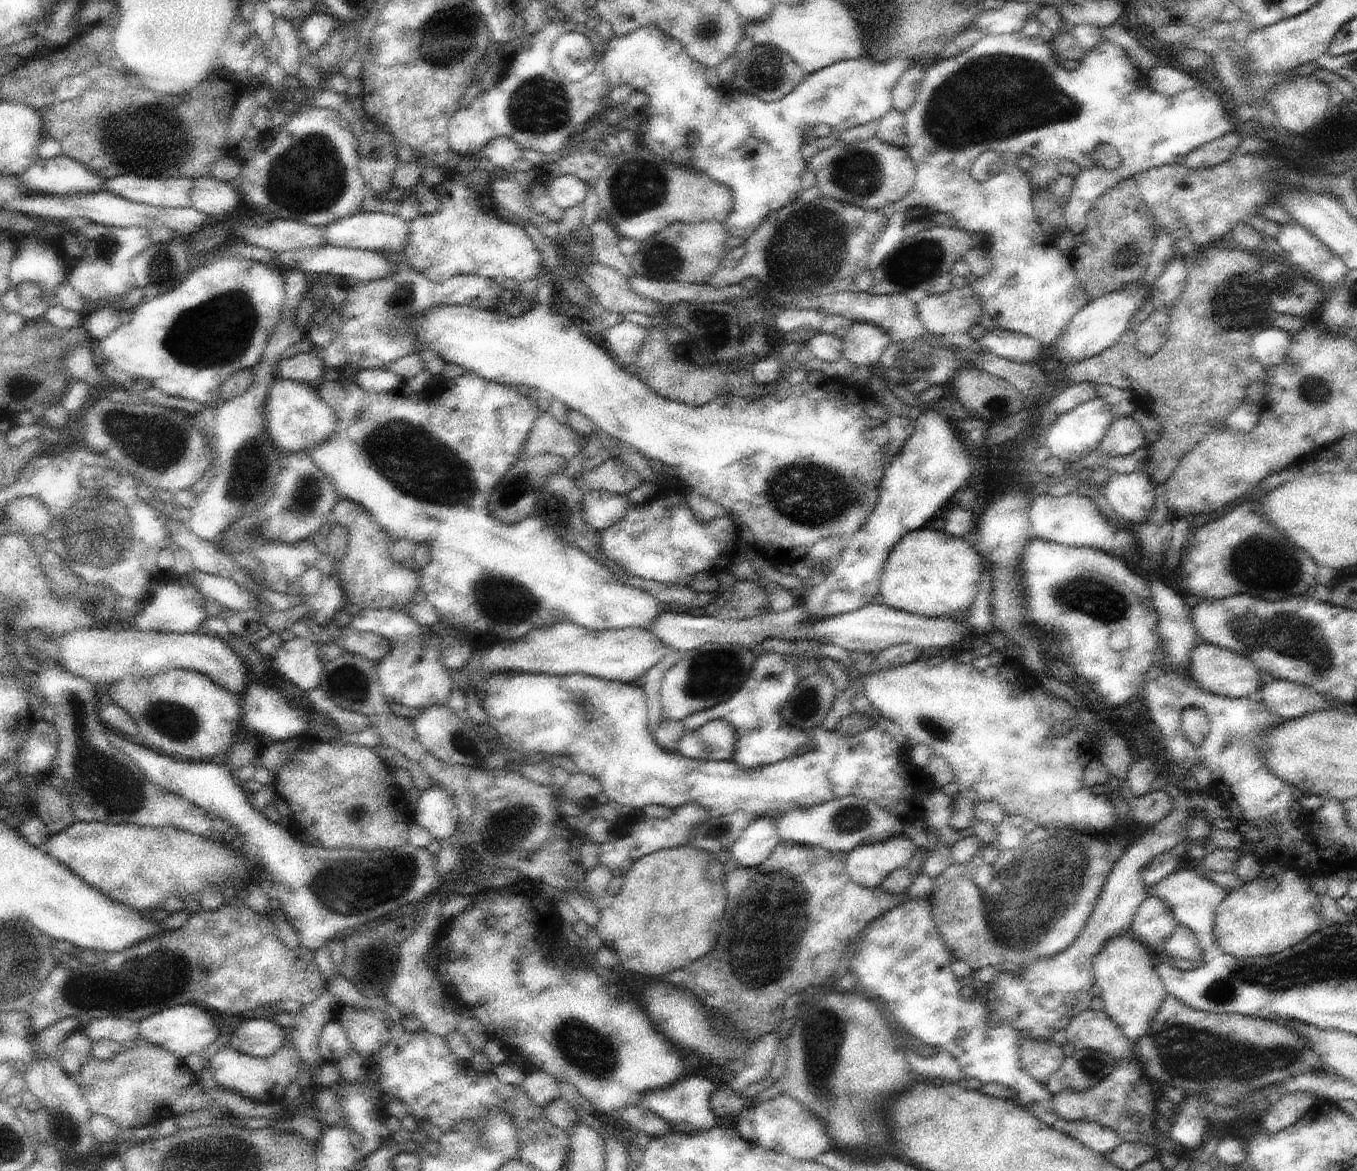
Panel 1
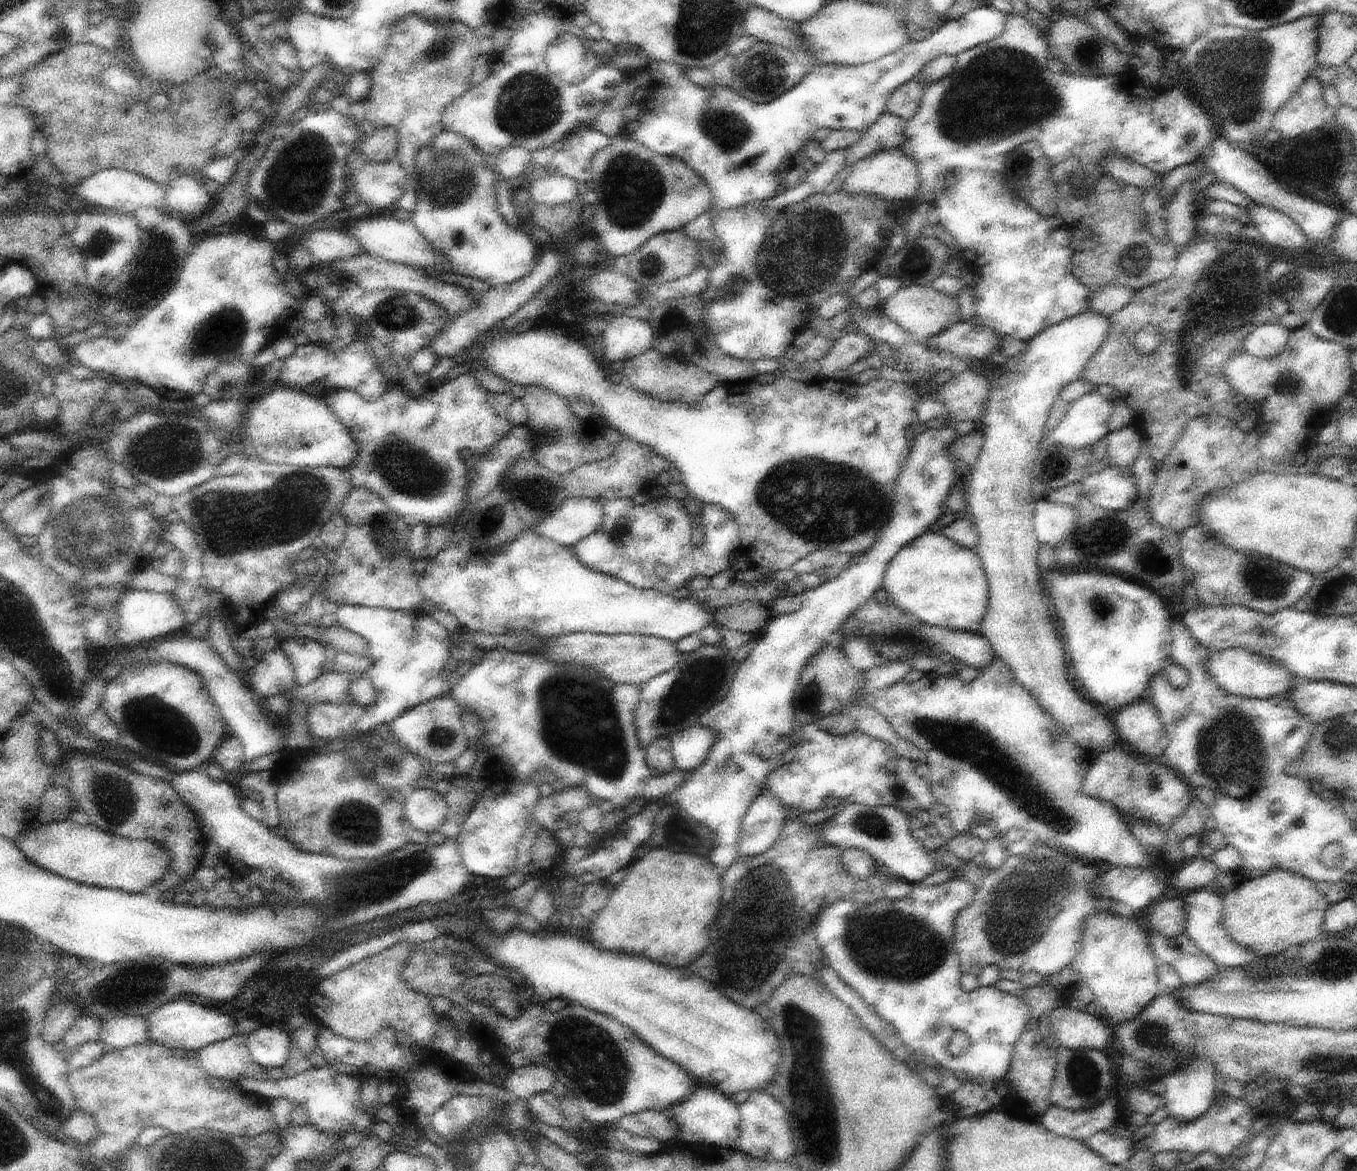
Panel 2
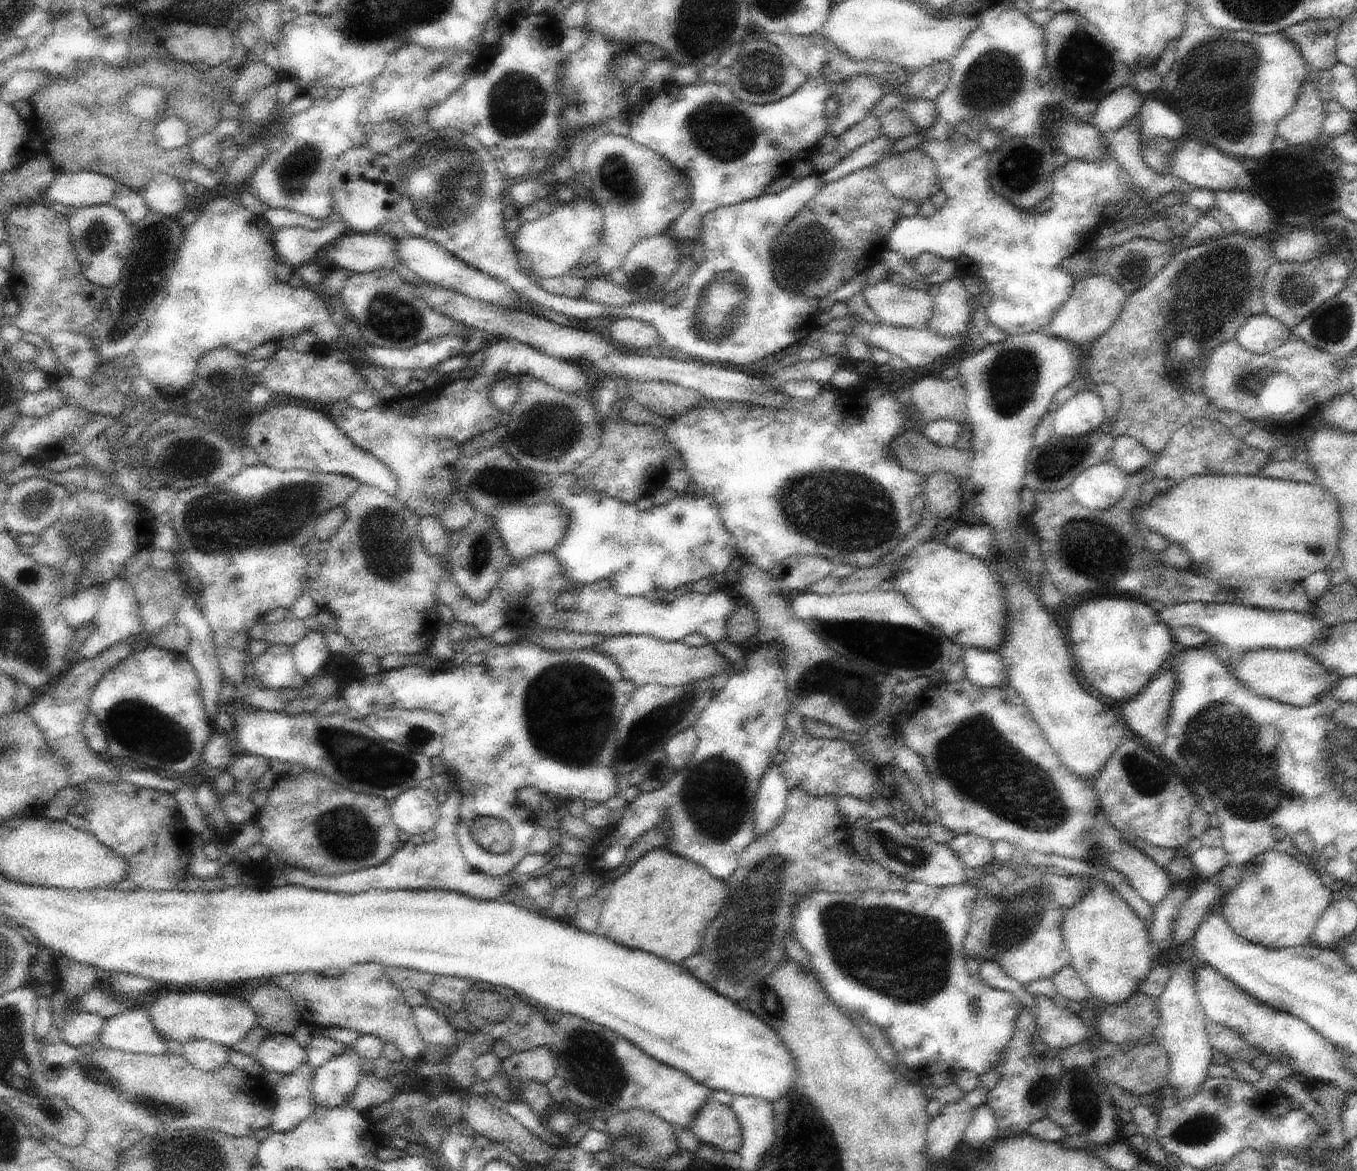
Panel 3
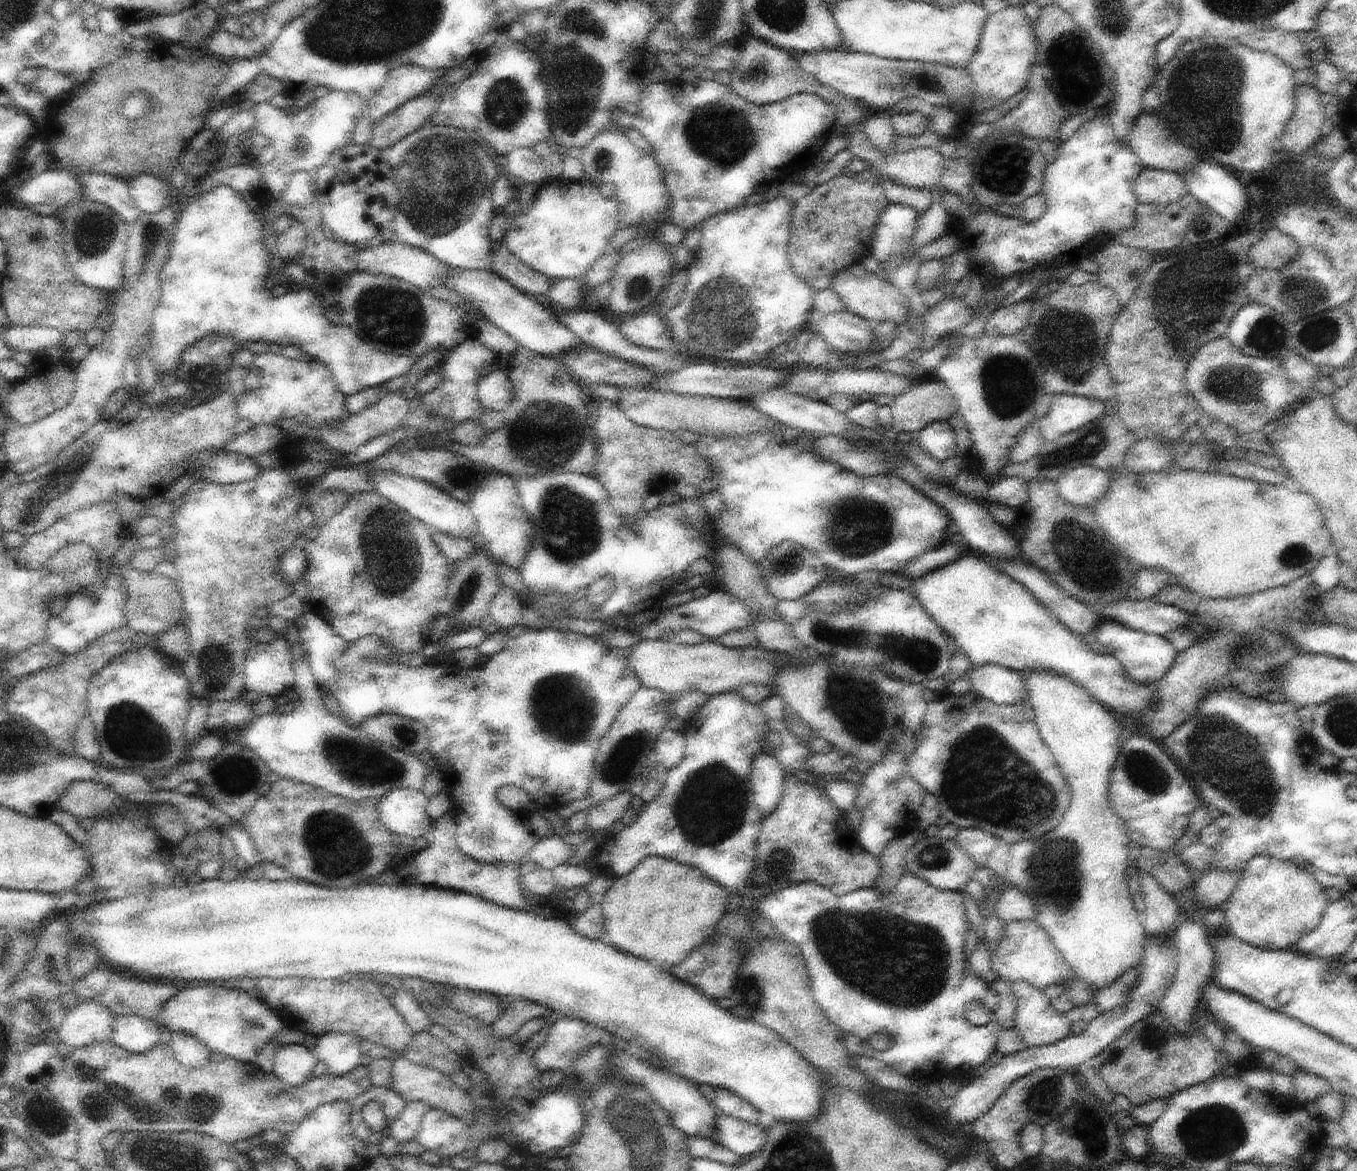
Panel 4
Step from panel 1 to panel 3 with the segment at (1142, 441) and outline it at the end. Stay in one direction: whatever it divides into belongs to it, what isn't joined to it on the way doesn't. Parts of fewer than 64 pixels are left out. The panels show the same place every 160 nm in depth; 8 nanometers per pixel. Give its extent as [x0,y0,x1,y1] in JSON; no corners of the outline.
[1110,435,1156,476]

